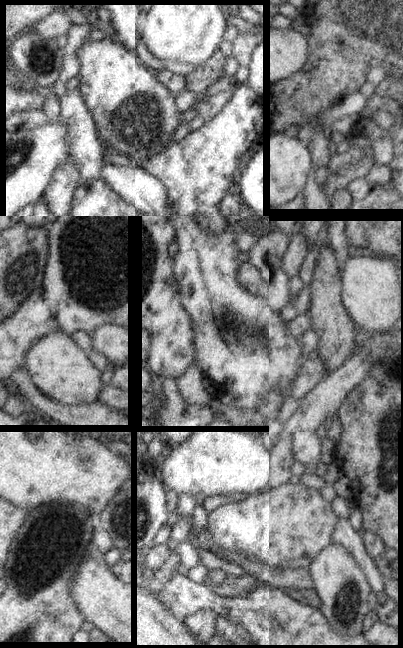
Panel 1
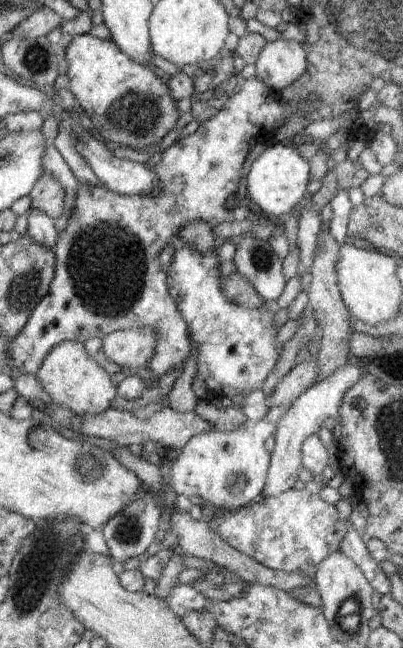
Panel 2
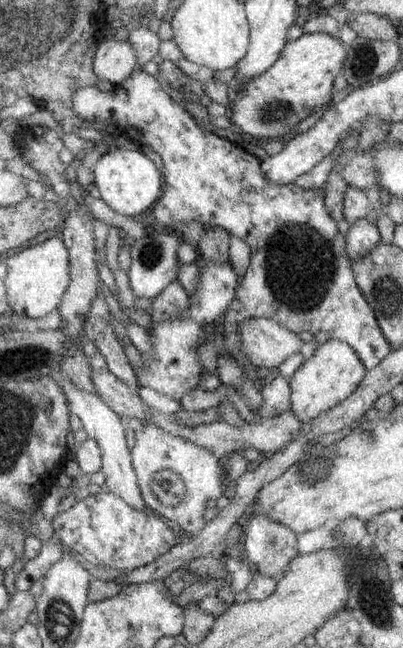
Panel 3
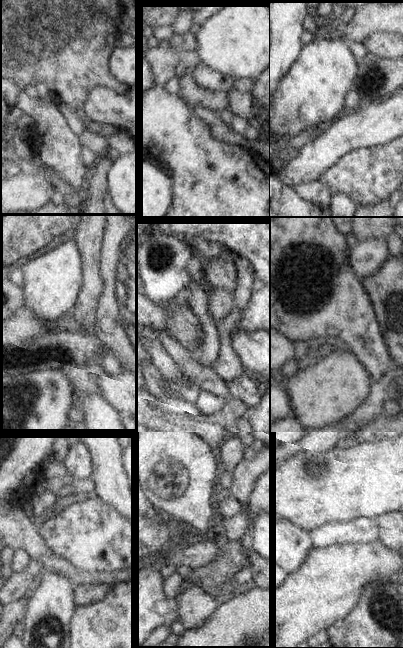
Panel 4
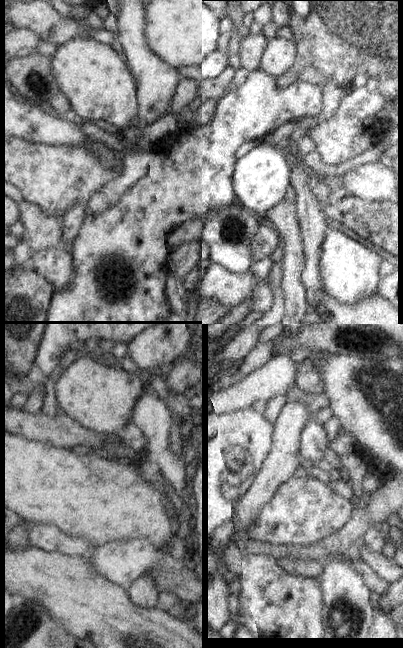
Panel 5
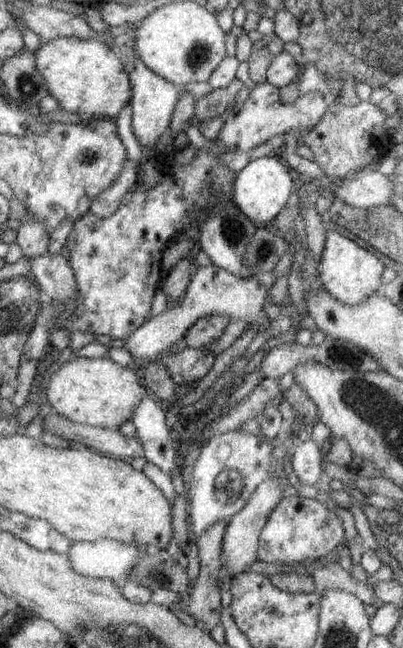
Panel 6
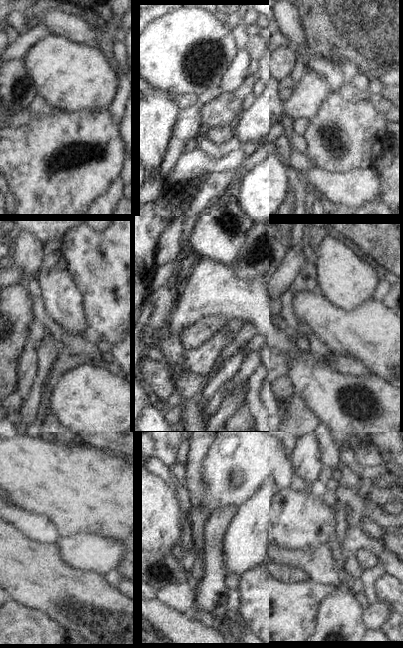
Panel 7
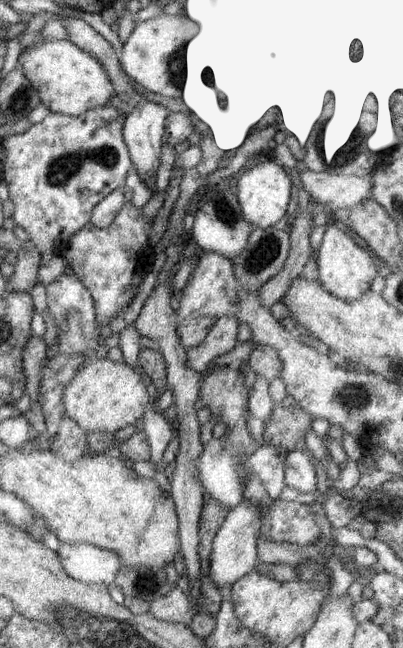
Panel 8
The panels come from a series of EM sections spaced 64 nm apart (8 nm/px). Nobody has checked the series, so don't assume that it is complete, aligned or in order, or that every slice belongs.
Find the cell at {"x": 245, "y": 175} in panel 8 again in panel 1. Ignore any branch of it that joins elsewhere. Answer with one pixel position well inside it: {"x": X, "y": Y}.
{"x": 280, "y": 167}

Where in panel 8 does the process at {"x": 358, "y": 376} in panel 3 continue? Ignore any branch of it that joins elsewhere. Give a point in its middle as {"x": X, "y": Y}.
{"x": 105, "y": 396}

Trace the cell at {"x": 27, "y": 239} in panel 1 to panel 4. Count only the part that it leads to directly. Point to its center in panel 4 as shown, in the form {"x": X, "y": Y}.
{"x": 397, "y": 293}

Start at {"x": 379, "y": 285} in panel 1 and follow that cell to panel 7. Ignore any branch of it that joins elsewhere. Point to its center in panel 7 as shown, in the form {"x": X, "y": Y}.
{"x": 344, "y": 280}

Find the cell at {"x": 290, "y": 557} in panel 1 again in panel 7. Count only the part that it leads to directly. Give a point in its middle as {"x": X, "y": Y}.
{"x": 297, "y": 520}

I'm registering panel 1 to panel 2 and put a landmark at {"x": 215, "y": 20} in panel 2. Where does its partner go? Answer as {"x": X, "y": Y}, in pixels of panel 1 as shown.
{"x": 209, "y": 24}

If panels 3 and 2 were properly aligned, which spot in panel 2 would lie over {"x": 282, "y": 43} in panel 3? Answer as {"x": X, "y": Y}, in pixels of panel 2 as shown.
{"x": 115, "y": 42}

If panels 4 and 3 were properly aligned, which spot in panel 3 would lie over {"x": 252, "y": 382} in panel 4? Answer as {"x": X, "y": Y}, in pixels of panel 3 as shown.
{"x": 249, "y": 375}

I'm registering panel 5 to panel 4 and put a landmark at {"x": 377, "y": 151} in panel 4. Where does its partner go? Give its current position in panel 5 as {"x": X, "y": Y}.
{"x": 38, "y": 149}

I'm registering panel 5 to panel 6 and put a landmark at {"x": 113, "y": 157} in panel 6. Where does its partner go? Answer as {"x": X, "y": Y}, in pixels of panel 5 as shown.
{"x": 118, "y": 161}

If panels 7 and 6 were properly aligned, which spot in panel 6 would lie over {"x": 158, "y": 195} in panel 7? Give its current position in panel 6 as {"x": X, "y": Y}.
{"x": 156, "y": 188}

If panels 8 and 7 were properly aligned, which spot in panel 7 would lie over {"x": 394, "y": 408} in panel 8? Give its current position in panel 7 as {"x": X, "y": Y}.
{"x": 392, "y": 411}

